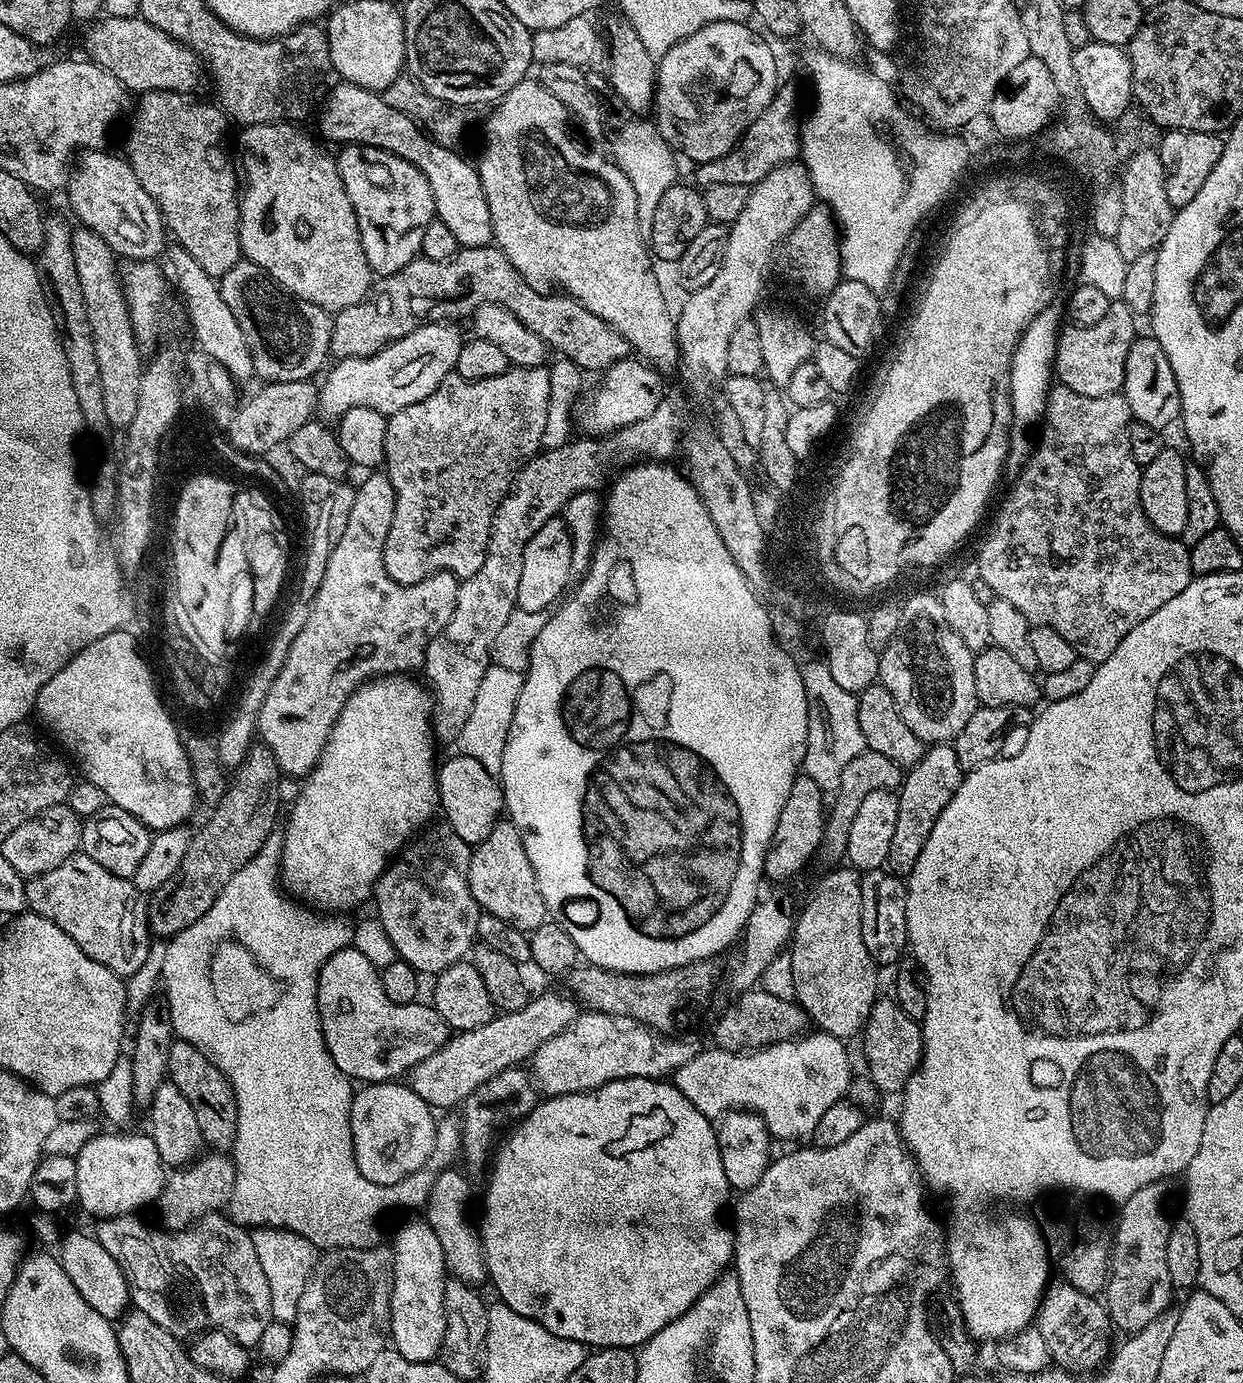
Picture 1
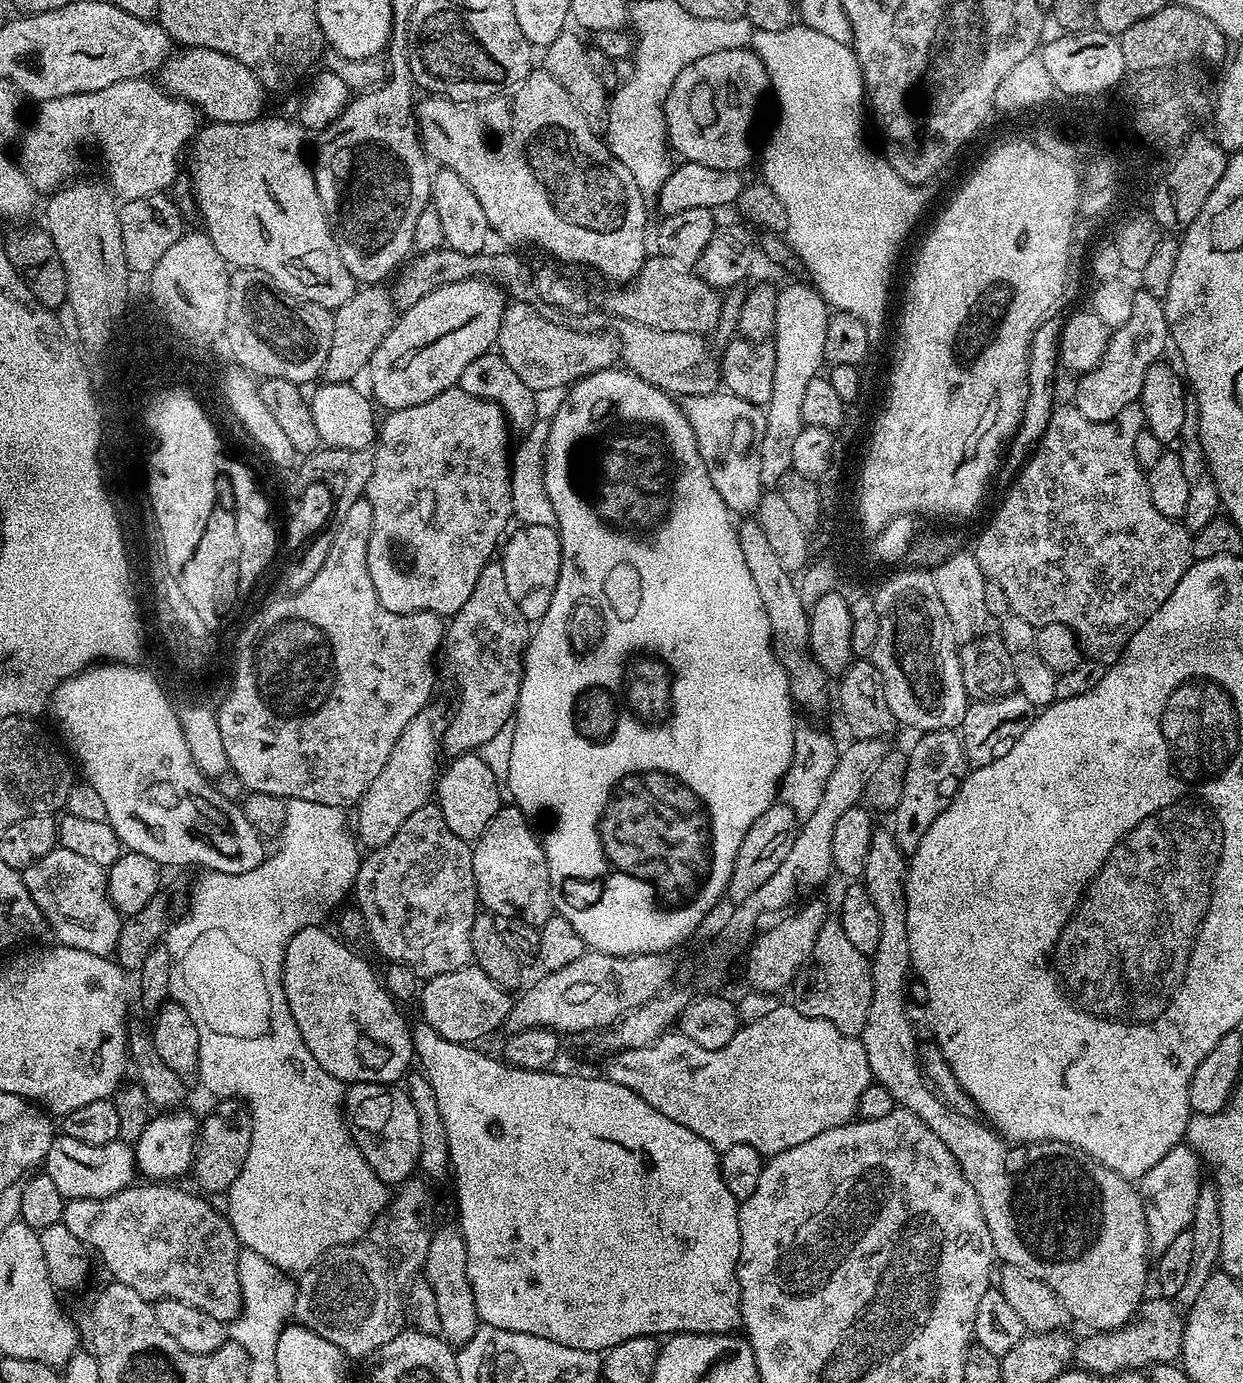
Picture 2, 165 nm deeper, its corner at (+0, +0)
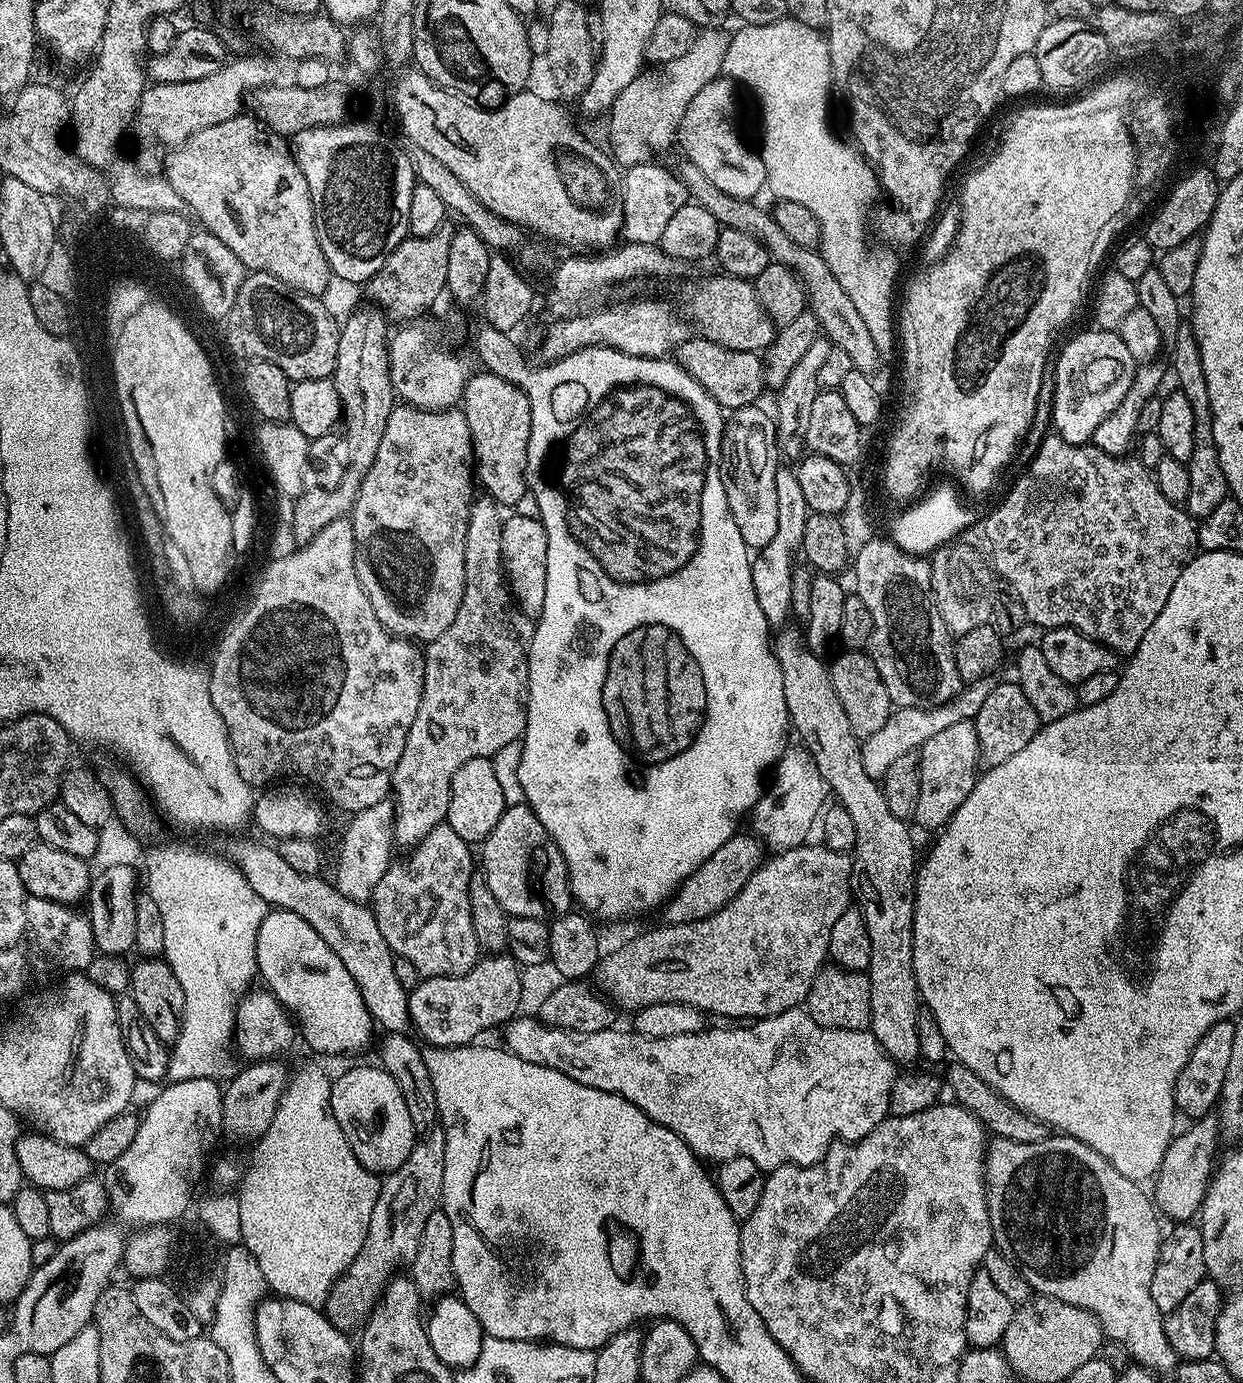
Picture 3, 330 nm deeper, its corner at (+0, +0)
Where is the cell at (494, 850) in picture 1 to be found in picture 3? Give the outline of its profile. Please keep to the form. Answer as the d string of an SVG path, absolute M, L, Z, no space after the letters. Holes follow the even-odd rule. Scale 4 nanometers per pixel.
M527 803L510 804L505 807L502 818L494 825L494 830L482 842L484 848L484 872L482 878L490 886L490 894L498 898L498 902L508 912L509 917L538 918L545 922L557 916L565 916L573 911L574 901L572 887L568 881L568 867L550 834L538 822L534 810Z

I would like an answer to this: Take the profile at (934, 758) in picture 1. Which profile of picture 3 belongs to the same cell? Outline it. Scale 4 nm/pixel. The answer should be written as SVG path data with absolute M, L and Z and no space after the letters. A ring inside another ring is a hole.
M971 720L957 722L955 726L941 730L918 750L920 758L920 785L918 786L918 806L914 824L920 828L943 829L951 820L958 806L966 802L970 790L974 790L980 768L978 754L978 734Z

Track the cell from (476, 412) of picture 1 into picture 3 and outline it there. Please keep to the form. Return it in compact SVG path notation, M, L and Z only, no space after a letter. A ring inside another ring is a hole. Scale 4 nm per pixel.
M403 402L397 403L392 409L390 418L386 418L386 431L382 433L382 442L378 442L378 454L376 460L370 466L370 470L366 474L366 478L362 478L362 486L356 495L356 501L352 504L350 519L352 521L352 529L354 530L354 542L356 543L356 573L358 574L358 582L362 582L362 590L366 590L366 598L370 598L370 606L374 610L374 614L378 618L378 622L382 622L382 626L386 626L388 632L393 632L395 636L401 636L403 640L413 642L430 642L434 638L438 638L438 634L442 634L442 630L446 630L446 626L450 626L450 622L454 622L454 614L458 614L458 606L462 606L462 594L464 593L464 582L466 580L466 526L470 518L470 506L474 499L474 491L472 492L472 484L474 488L474 457L472 455L472 435L470 434L470 426L466 422L463 411L459 407L446 408L443 412L431 412L430 410L422 410L414 408L411 404Z

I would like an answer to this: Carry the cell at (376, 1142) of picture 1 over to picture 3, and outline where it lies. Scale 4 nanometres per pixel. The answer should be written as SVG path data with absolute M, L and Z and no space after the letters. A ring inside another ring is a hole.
M360 1064L335 1077L332 1080L330 1106L338 1126L342 1126L342 1134L346 1134L354 1150L354 1158L358 1158L366 1170L387 1174L398 1170L398 1166L410 1158L410 1150L416 1145L418 1133L414 1122L410 1122L410 1113L406 1110L402 1090L398 1090L398 1082L394 1082L384 1068Z

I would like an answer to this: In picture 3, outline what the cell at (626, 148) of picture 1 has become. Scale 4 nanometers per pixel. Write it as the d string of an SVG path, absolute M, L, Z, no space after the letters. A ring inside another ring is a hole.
M704 30L697 35L695 42L680 58L667 63L660 77L641 74L637 76L622 94L612 103L607 113L608 140L612 143L610 155L617 165L630 169L635 164L647 164L656 158L659 152L675 145L678 140L680 123L686 114L686 106L711 80L723 73L726 46L729 33Z

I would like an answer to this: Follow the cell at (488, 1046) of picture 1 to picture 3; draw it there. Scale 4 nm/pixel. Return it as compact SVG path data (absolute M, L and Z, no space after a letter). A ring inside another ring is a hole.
M805 842L797 848L775 853L771 858L765 859L759 870L750 878L750 882L746 882L746 886L742 886L740 893L725 908L710 914L710 918L702 918L698 922L686 922L685 924L665 923L664 928L652 928L649 932L644 932L641 936L626 941L621 948L614 949L609 956L607 953L597 964L594 973L594 980L597 980L595 983L598 985L599 991L617 1009L629 1008L629 1010L635 1010L646 1006L654 1006L658 1002L678 1002L679 1004L699 1008L705 1014L713 1012L716 1016L729 1016L732 1019L729 1021L732 1022L752 1022L757 1018L782 1014L791 1008L801 1007L808 999L808 991L814 982L814 978L821 968L825 967L826 961L829 959L830 929L834 926L834 922L838 922L840 915L850 907L854 900L853 857L846 852L835 852L825 848L823 843L812 843Z

